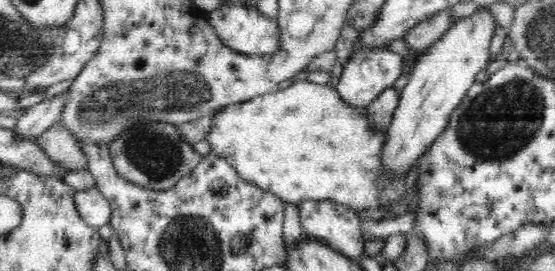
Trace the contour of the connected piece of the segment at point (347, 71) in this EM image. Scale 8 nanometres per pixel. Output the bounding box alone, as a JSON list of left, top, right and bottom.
[335,49,404,109]

